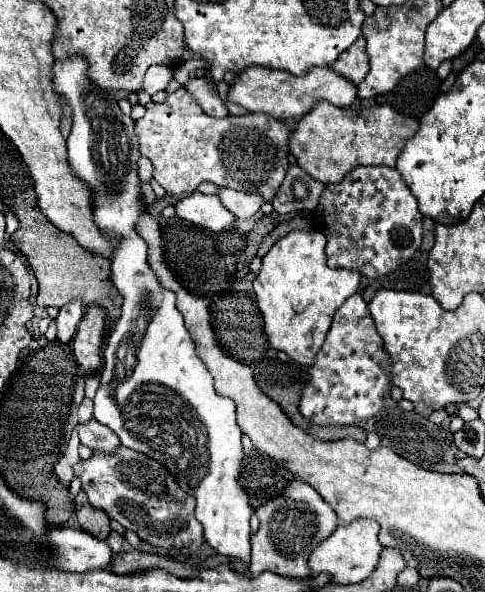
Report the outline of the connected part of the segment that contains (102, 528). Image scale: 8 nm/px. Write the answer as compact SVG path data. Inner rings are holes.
M79 491L77 499L75 499L75 513L77 513L77 519L81 523L81 529L87 531L87 533L91 533L93 537L105 539L111 533L109 517L103 511L95 509L87 501L87 495L83 495L83 491Z

